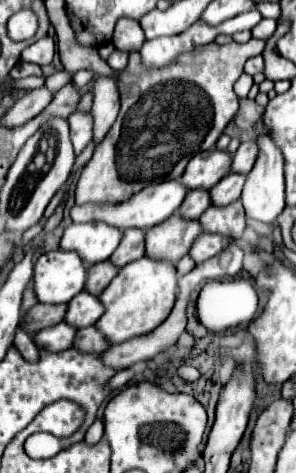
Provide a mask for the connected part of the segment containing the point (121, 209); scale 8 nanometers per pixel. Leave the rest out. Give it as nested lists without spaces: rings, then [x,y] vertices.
[[[163,181],[155,183],[153,187],[145,187],[145,191],[139,191],[125,203],[103,203],[103,205],[83,205],[83,207],[71,207],[71,219],[73,223],[87,223],[87,221],[105,221],[113,227],[119,229],[129,229],[129,227],[139,227],[139,229],[149,229],[161,221],[165,221],[169,215],[173,215],[181,203],[185,201],[187,187],[181,181]]]

